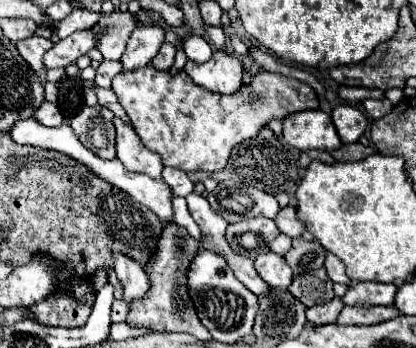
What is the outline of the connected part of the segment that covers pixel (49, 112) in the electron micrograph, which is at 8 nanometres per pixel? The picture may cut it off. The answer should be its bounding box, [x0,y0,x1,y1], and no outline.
[34,101,62,127]

